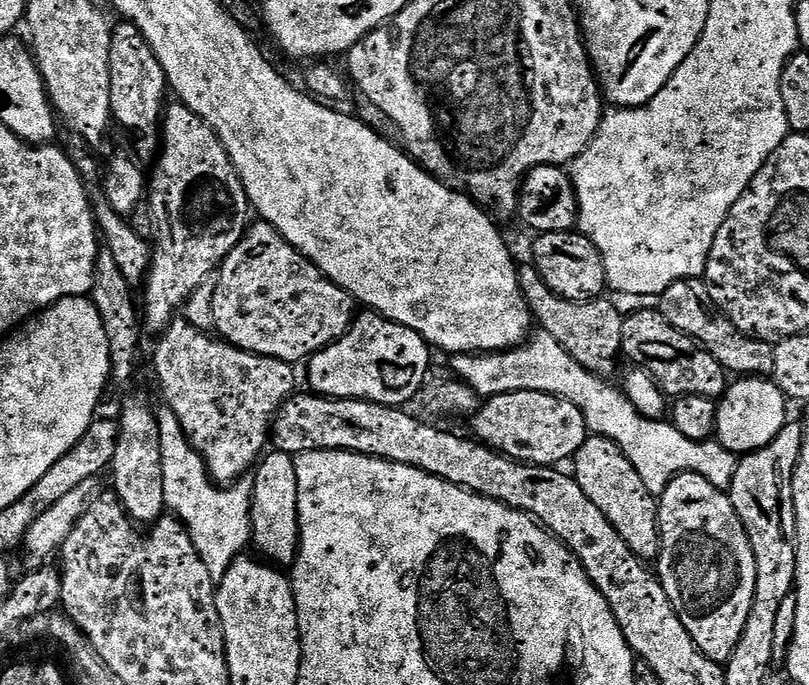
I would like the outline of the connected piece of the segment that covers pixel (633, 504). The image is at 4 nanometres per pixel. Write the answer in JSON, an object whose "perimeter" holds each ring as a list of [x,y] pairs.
{"perimeter":[[[594,434],[576,451],[575,464],[574,475],[578,486],[582,486],[590,500],[598,506],[598,510],[606,514],[606,518],[616,527],[618,534],[630,546],[630,550],[641,560],[652,562],[660,552],[662,512],[658,507],[657,497],[647,488],[646,482],[639,476],[630,458],[616,445],[615,441],[608,440],[603,435]]]}

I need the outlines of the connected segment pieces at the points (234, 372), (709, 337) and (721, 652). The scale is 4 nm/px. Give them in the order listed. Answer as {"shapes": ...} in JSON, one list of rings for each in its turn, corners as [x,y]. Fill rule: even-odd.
{"shapes":[[[[188,322],[180,323],[173,323],[167,329],[163,337],[165,340],[156,352],[156,374],[160,378],[160,388],[164,391],[164,400],[168,403],[165,405],[176,415],[192,447],[208,465],[212,479],[221,486],[231,486],[248,471],[251,473],[257,461],[265,455],[276,416],[284,401],[297,391],[296,372],[292,369],[295,367],[287,360],[256,356],[253,352],[233,348],[223,338],[211,340],[212,336],[207,331],[193,327]]],[[[703,279],[679,280],[677,284],[671,284],[660,297],[659,309],[675,328],[696,341],[729,373],[737,372],[735,375],[740,378],[768,378],[777,371],[776,344],[756,340],[738,330]]],[[[694,472],[682,473],[673,478],[662,493],[662,504],[672,521],[667,521],[666,532],[676,539],[676,561],[672,564],[672,572],[676,575],[676,584],[680,587],[680,600],[684,625],[694,642],[714,663],[727,665],[739,646],[747,620],[752,608],[756,605],[757,580],[760,564],[757,549],[749,529],[744,527],[744,520],[732,505],[731,495],[727,491],[714,487],[704,476]]]]}

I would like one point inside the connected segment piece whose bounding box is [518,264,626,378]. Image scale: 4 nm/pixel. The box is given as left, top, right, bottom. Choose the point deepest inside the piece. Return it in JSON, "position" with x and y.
{"position":[593,331]}

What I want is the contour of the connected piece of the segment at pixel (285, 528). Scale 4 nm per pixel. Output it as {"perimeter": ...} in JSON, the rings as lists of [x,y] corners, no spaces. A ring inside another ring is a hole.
{"perimeter":[[[269,451],[259,461],[258,471],[254,476],[252,501],[252,538],[255,547],[265,552],[273,565],[295,565],[300,547],[299,502],[302,489],[298,475],[298,464],[286,452]],[[260,468],[260,473],[259,472]],[[268,556],[269,557],[268,557]]]}

